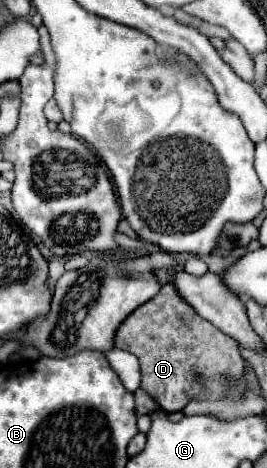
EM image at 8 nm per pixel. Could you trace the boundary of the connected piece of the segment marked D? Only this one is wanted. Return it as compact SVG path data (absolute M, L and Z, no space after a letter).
M173 283L163 285L153 299L137 307L119 325L115 347L139 357L143 373L141 389L145 389L167 413L181 411L189 401L231 399L219 377L227 375L233 381L241 381L245 375L239 343L197 315L195 309L179 297Z

